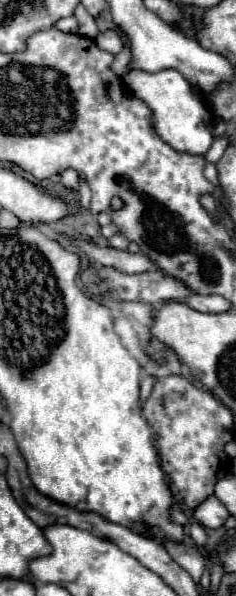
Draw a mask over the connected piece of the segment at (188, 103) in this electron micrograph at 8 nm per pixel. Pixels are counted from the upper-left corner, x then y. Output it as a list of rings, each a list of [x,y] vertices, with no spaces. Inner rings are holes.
[[[131,70],[127,76],[123,76],[123,82],[127,84],[129,92],[141,100],[147,102],[147,106],[153,110],[153,122],[157,134],[175,150],[191,152],[191,154],[205,154],[213,142],[211,128],[205,118],[209,118],[209,110],[199,98],[199,92],[179,74],[177,70],[161,70],[155,74],[143,72],[143,70]]]

